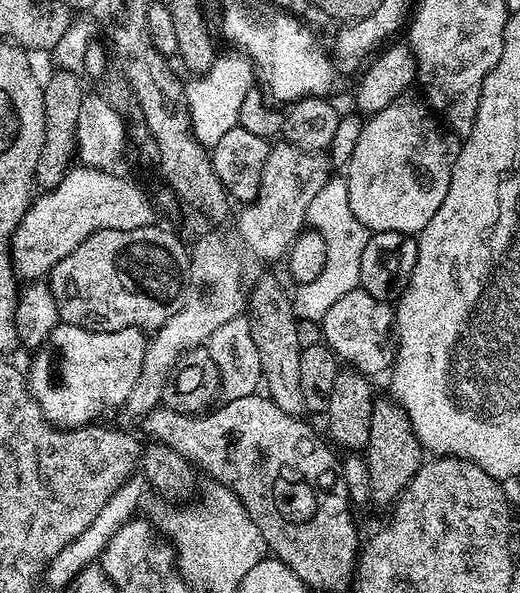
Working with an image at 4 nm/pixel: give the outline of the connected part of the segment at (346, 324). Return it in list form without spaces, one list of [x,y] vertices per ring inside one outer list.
[[[360,286],[351,289],[350,292],[345,292],[343,298],[339,298],[339,302],[335,302],[335,306],[331,306],[331,310],[325,312],[324,318],[319,321],[319,328],[325,335],[324,343],[332,350],[338,361],[356,368],[364,376],[376,378],[381,371],[384,373],[393,361],[395,352],[391,347],[391,333],[395,328],[394,309],[384,300],[371,298],[371,294],[367,294]]]

